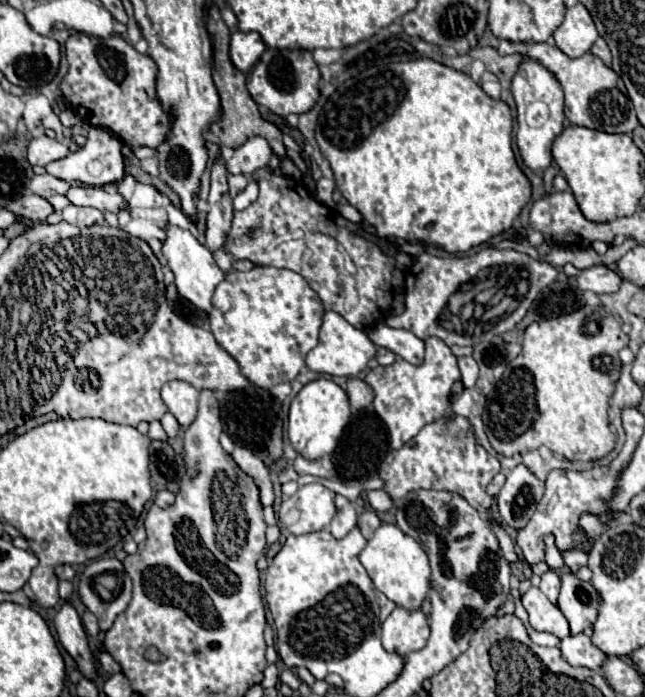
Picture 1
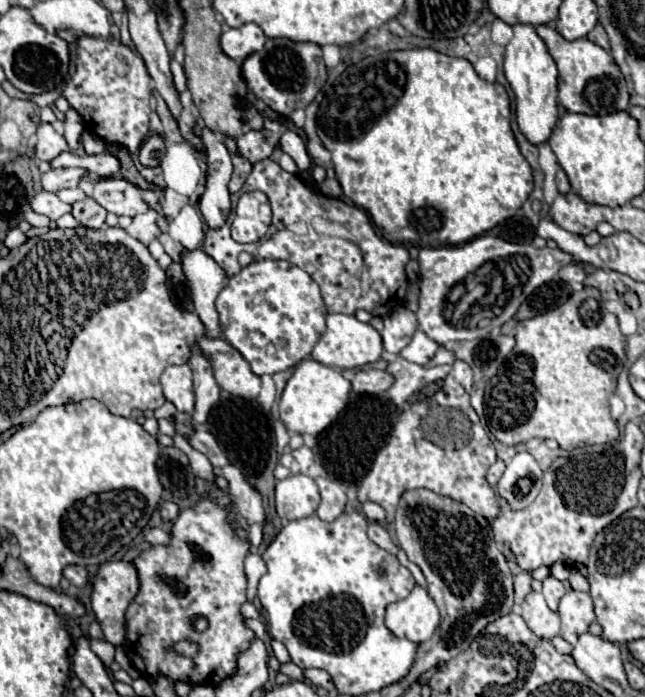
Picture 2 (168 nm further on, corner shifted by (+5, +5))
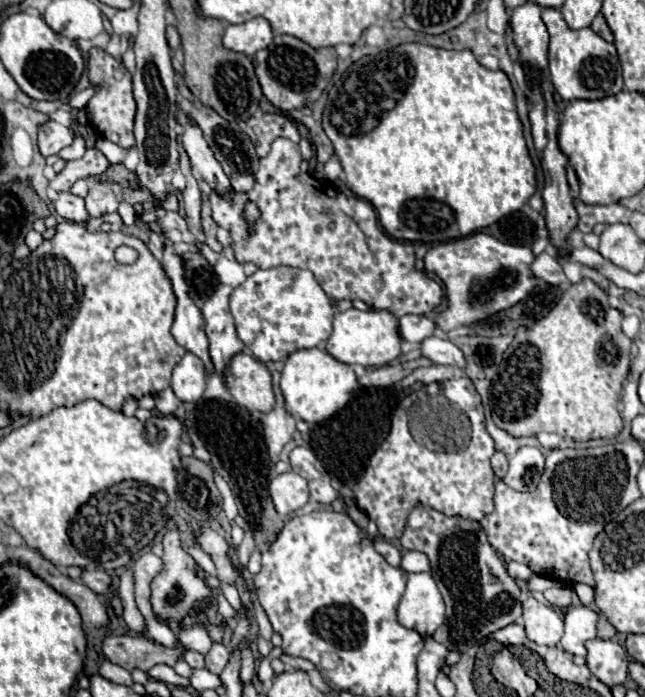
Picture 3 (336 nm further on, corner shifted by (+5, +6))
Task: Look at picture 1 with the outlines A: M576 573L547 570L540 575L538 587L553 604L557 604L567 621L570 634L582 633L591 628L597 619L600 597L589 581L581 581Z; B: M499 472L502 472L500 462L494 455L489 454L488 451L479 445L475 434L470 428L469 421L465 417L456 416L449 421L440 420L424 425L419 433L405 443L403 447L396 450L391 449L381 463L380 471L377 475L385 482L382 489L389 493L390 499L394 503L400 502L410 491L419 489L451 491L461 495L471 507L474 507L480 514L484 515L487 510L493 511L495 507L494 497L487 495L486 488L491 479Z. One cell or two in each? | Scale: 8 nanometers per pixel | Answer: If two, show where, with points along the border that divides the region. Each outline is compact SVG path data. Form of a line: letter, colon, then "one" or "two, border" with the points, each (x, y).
A: two, border (561, 571), (559, 587), (557, 603)
B: one

